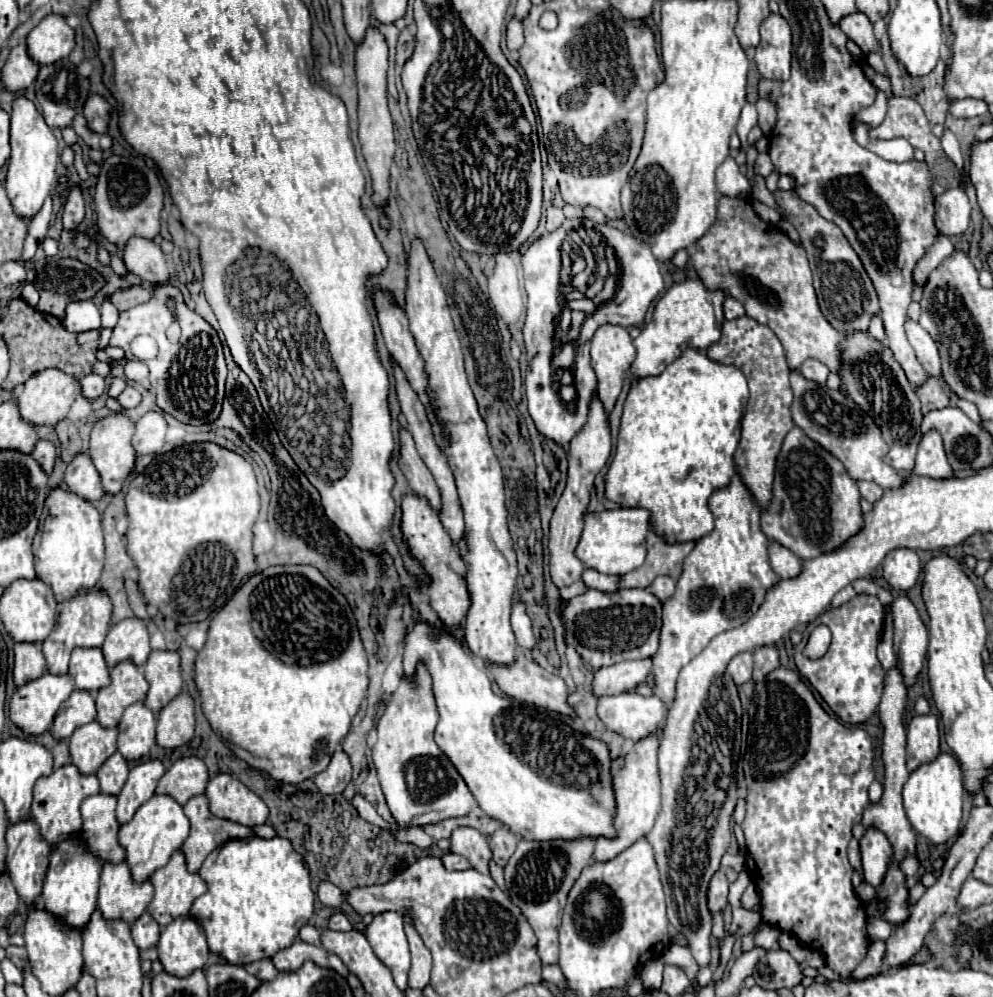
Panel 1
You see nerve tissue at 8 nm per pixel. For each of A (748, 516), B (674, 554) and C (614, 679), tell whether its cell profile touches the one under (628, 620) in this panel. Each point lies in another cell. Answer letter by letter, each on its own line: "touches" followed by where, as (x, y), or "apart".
A: touches (659, 631)
B: touches (634, 587)
C: touches (621, 661)

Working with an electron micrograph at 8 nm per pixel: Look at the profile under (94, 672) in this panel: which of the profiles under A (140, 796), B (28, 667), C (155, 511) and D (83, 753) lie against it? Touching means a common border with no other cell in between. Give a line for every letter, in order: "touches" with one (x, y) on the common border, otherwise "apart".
A: apart
B: apart
C: apart
D: apart

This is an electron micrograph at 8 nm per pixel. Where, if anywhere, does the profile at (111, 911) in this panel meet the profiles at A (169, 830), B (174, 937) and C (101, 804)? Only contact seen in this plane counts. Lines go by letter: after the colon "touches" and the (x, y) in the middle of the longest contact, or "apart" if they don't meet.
A: touches (131, 877)
B: apart
C: touches (112, 862)

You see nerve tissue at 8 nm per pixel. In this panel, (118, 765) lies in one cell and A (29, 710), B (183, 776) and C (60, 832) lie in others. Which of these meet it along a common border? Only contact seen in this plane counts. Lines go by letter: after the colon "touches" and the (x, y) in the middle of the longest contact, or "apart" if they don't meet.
A: apart
B: apart
C: touches (98, 782)

